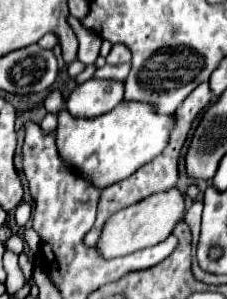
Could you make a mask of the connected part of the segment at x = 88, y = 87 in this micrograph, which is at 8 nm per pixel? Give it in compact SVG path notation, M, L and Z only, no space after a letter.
M86 80L66 100L68 112L78 118L94 118L110 112L122 102L124 82L114 80Z

